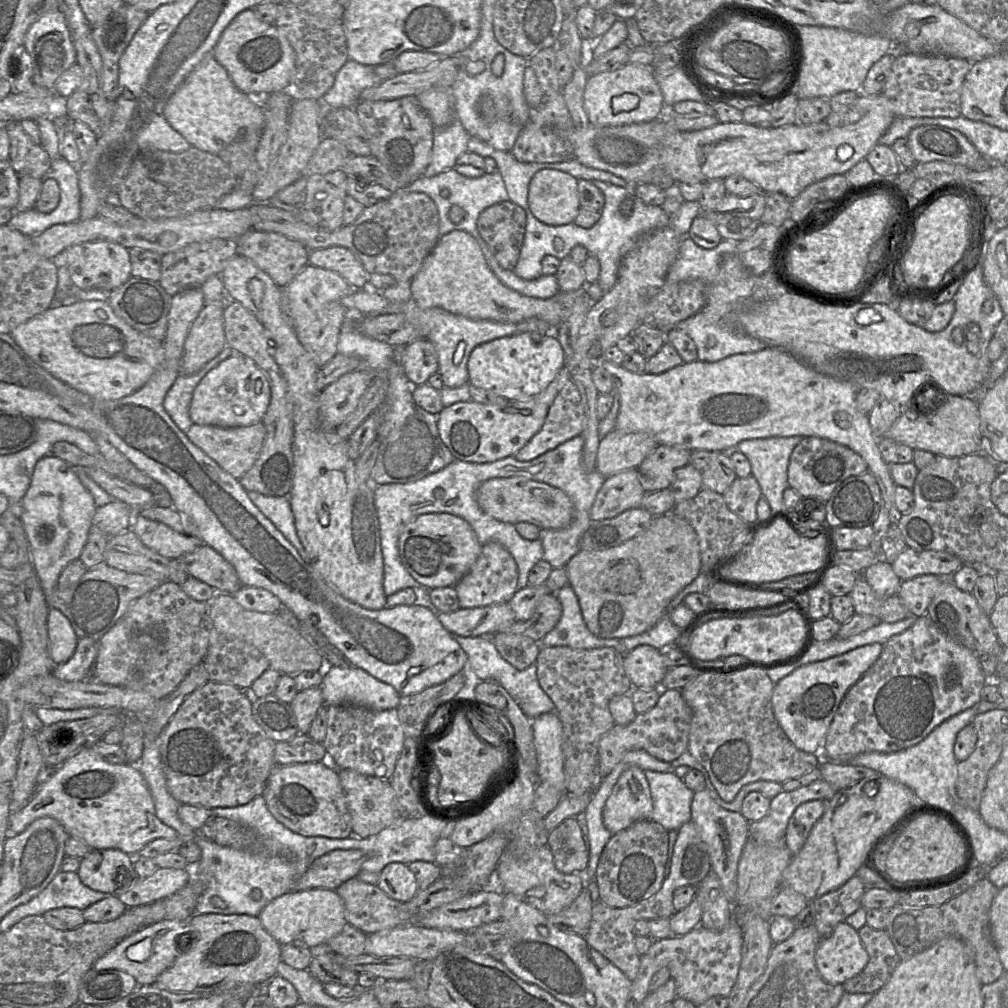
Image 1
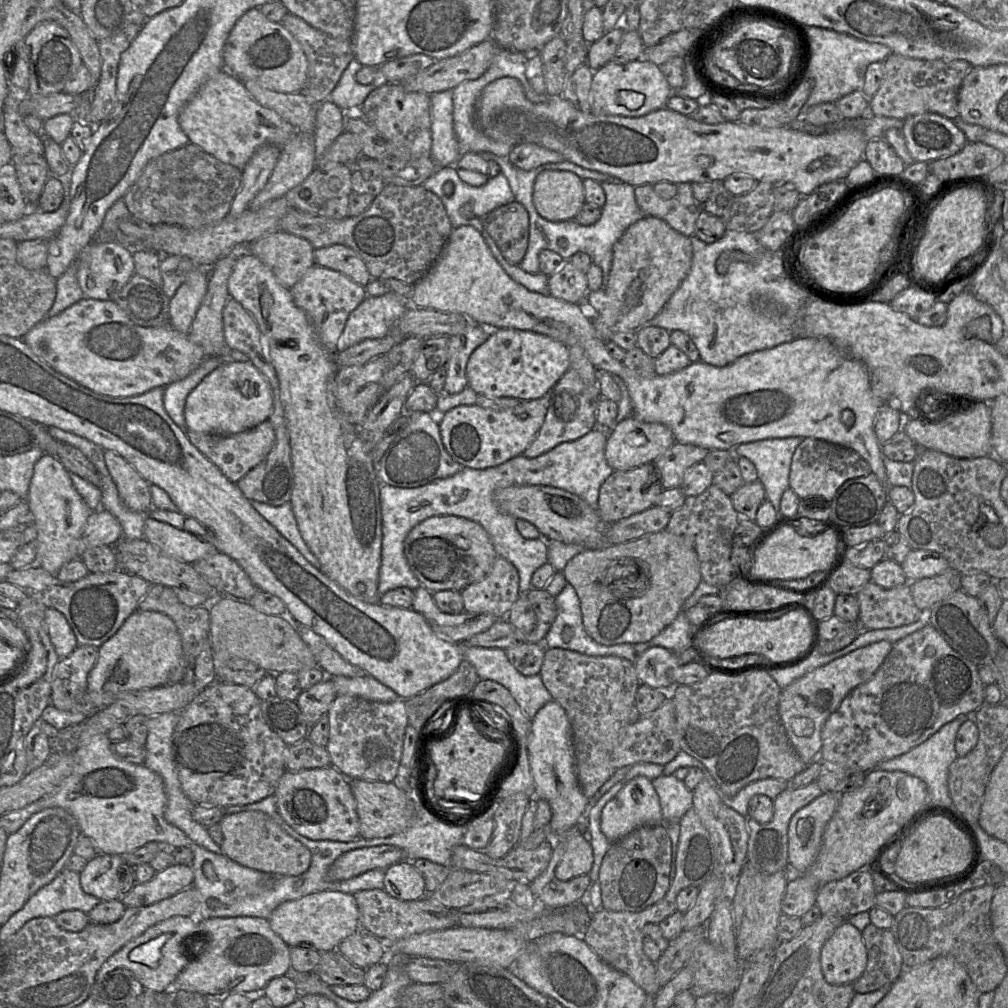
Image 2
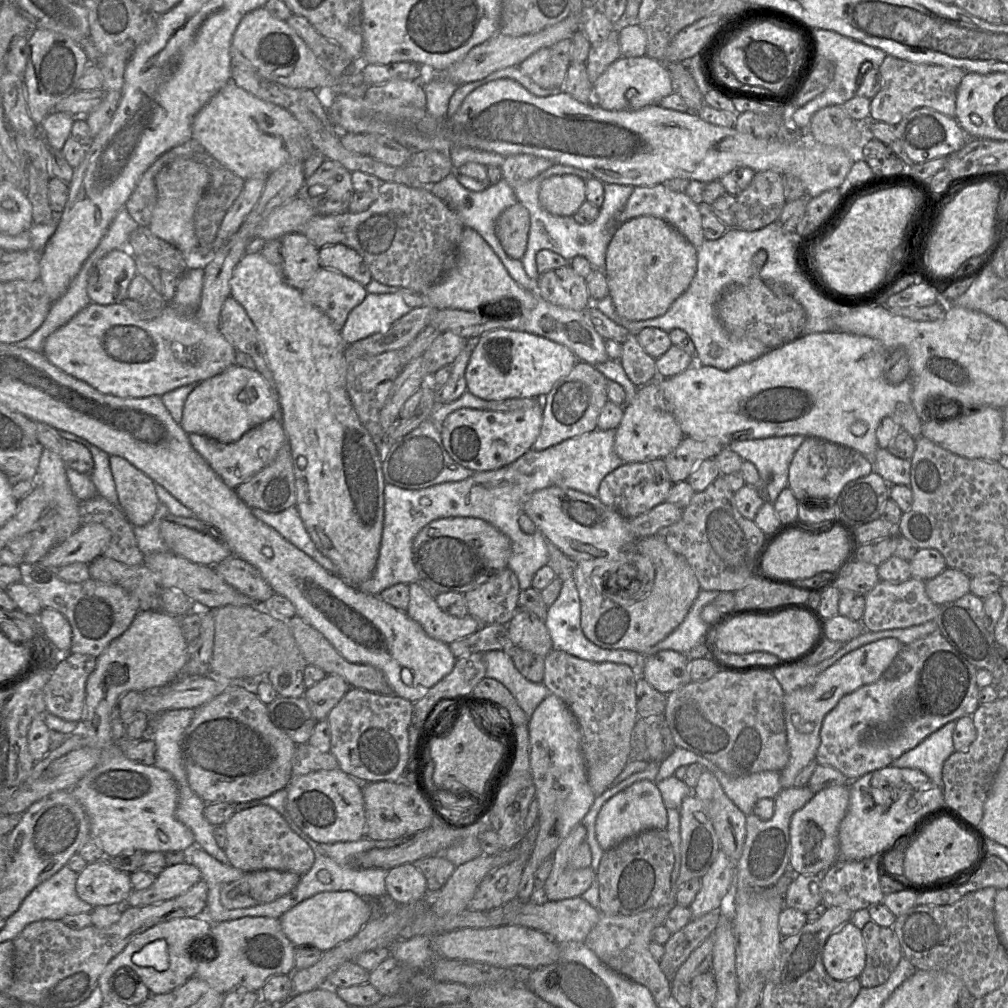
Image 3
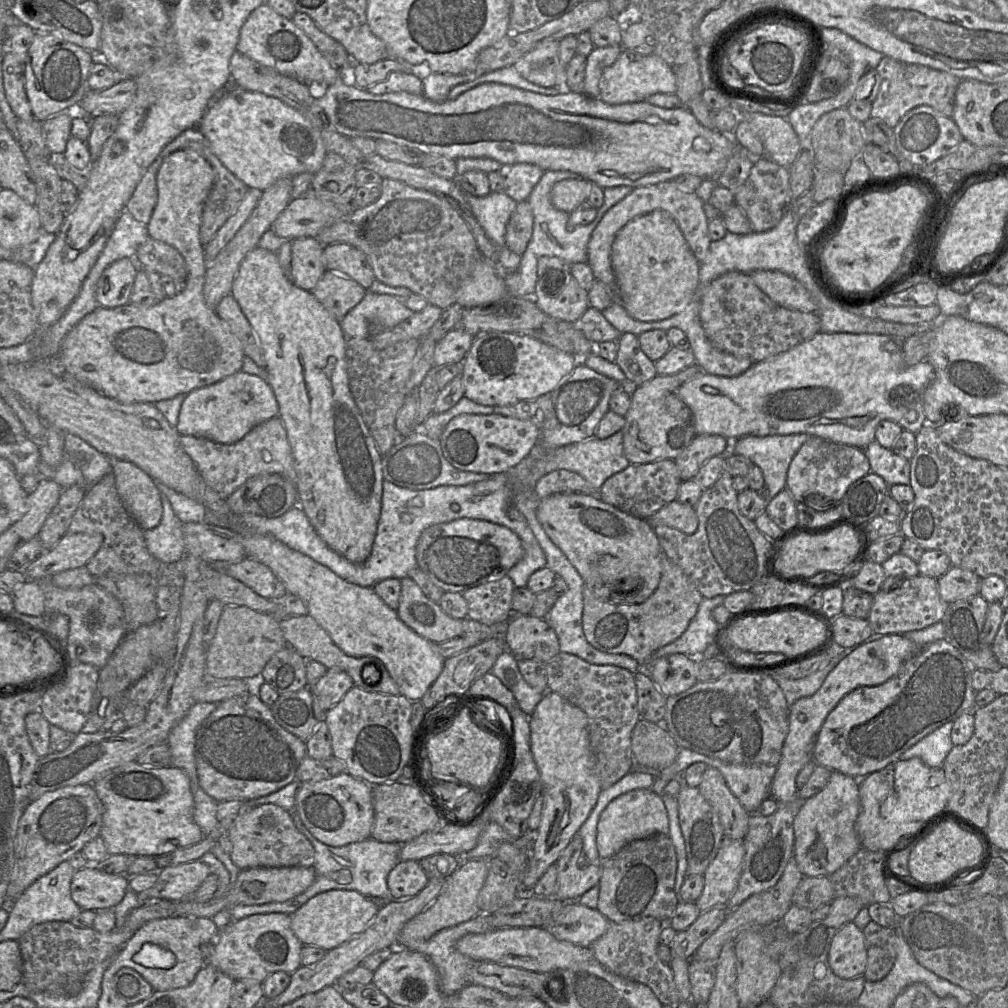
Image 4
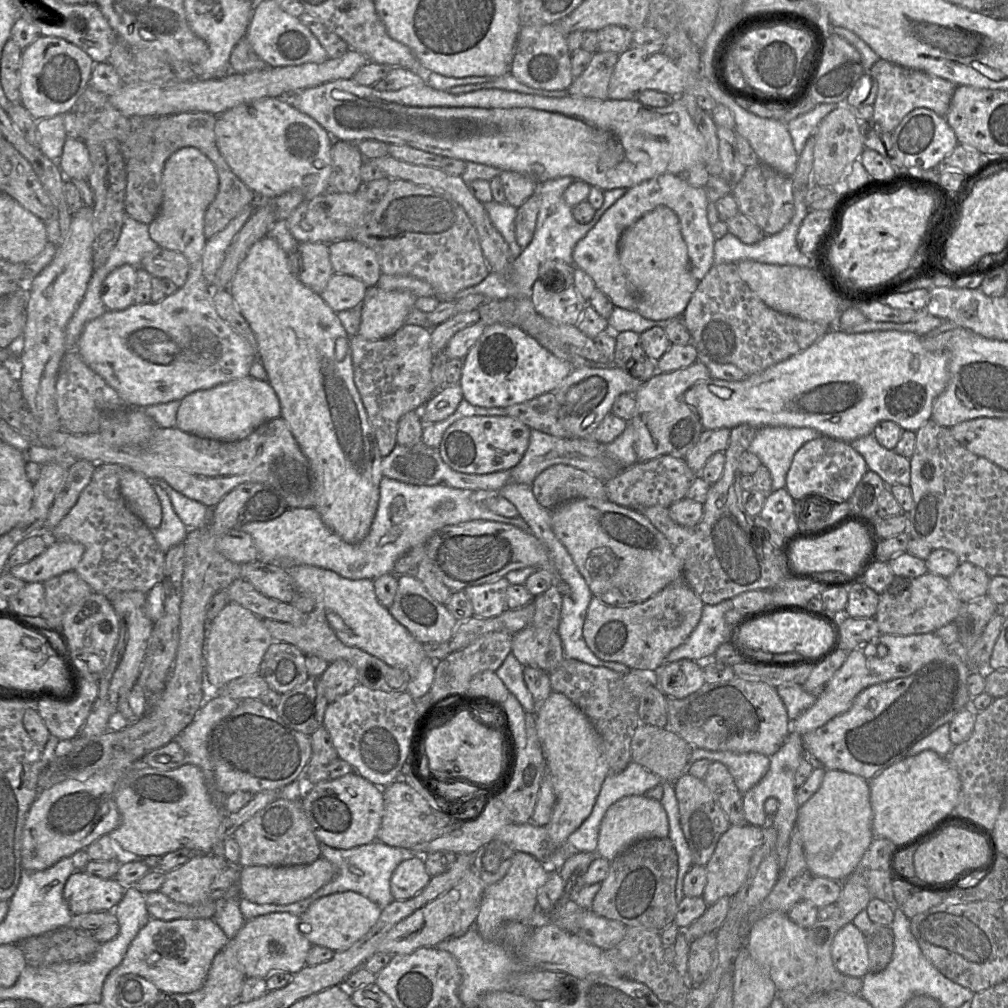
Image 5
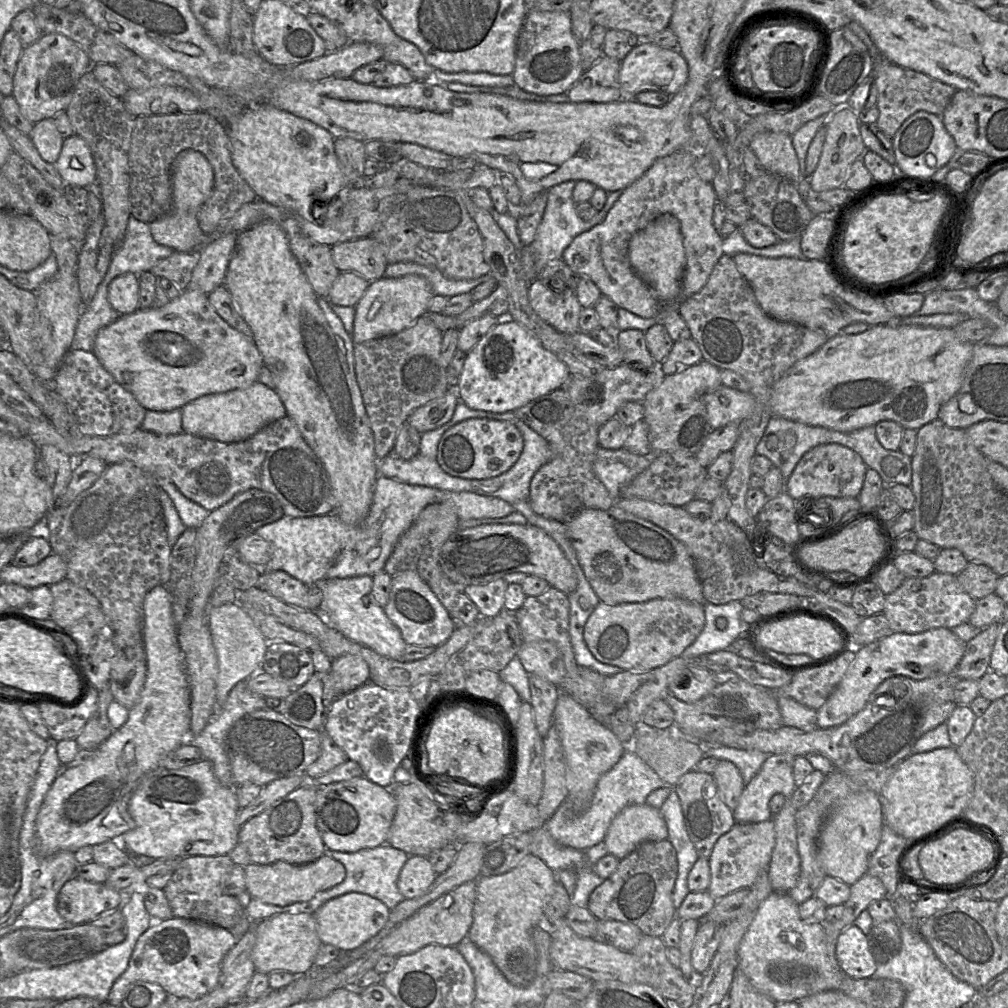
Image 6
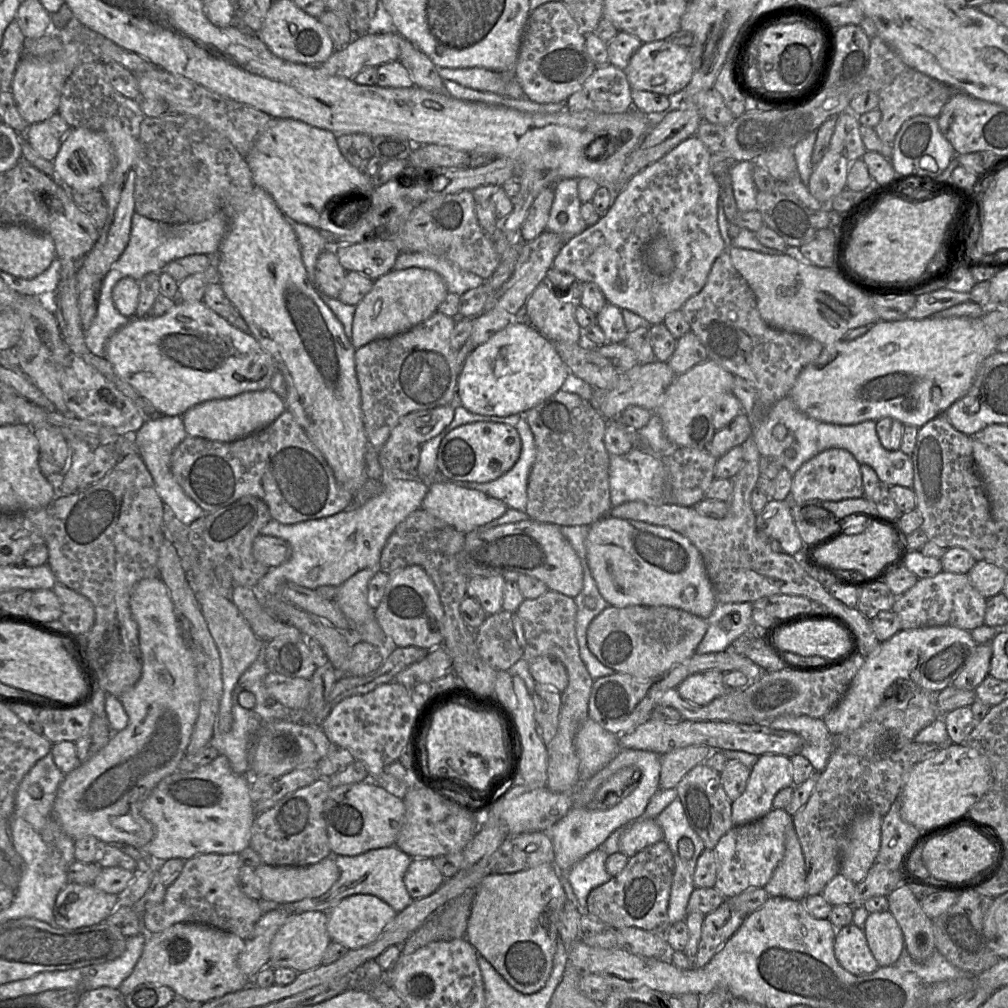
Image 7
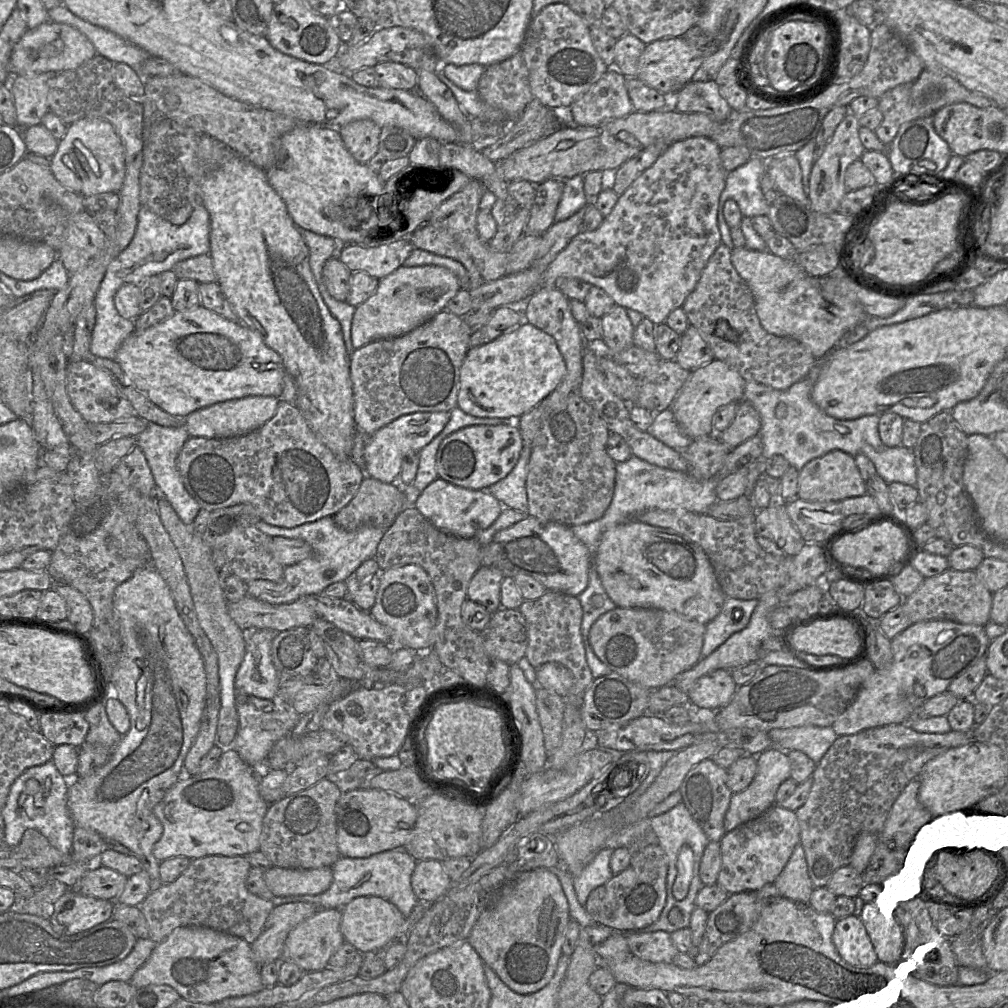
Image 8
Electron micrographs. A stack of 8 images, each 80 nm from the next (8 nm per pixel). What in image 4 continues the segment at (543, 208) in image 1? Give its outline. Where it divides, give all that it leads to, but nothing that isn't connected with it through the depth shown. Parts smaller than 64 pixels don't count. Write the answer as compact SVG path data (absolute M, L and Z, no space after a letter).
M566 179L554 184L550 200L553 206L563 212L571 213L587 200L591 182L585 179Z

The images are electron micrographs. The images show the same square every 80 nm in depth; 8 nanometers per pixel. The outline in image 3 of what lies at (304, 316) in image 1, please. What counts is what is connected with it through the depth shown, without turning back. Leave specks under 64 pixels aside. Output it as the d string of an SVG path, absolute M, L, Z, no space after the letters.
M321 267L301 290L303 299L324 312L341 332L350 311L367 295L366 289L345 275Z

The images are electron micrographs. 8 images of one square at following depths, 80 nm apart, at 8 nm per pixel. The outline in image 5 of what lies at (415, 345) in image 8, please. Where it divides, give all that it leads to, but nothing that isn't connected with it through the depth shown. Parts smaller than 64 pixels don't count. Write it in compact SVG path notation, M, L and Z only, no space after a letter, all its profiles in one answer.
M404 325L393 335L379 340L366 340L359 335L350 337L354 383L377 441L379 453L386 457L394 449L397 426L400 418L410 411L420 411L435 394L431 378L434 355L430 347L430 328L418 325Z

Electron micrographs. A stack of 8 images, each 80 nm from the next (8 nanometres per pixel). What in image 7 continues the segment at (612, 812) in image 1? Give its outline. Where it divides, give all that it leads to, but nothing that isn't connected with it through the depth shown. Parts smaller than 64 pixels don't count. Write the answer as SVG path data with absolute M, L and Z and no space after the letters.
M639 819L626 828L620 840L620 852L632 857L645 847L663 840L663 831L655 819Z

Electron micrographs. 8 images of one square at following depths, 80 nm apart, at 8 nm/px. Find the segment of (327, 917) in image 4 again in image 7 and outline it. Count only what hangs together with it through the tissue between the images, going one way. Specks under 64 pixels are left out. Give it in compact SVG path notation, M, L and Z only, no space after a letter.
M355 894L341 900L328 912L327 931L332 941L355 950L374 942L397 912L377 896Z

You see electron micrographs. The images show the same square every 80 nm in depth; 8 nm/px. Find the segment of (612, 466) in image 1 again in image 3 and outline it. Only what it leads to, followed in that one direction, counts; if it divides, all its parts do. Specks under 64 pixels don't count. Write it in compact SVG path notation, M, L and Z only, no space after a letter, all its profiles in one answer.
M637 390L634 400L624 406L623 418L615 429L614 450L624 463L663 459L677 448L684 437L675 417L666 411L650 406L639 398Z

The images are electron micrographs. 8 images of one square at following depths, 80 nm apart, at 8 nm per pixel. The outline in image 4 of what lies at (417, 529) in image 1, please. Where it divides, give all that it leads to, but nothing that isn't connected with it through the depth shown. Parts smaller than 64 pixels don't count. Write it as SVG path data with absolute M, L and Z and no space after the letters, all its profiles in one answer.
M460 518L432 525L416 544L416 563L433 584L444 592L459 592L499 579L520 561L524 549L519 536L490 521Z

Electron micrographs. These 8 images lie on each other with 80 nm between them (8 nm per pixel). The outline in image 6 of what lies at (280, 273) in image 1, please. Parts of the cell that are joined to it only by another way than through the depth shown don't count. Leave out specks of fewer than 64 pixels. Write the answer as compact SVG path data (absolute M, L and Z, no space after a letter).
M313 244L306 254L304 264L300 265L313 290L326 298L333 282L340 274L333 261L331 247Z

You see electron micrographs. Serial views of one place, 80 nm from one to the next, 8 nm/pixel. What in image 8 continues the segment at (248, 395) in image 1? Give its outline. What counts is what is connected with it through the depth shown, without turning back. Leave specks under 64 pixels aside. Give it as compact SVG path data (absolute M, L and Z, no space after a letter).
M249 396L196 410L184 419L190 437L231 438L257 430L276 413L279 399L273 396Z

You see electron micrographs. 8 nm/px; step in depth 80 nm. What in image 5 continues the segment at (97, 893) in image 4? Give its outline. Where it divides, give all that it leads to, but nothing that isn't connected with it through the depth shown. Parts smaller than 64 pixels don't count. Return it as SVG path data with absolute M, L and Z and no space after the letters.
M76 870L64 886L63 897L73 916L114 911L127 887L115 877L103 879L84 870Z

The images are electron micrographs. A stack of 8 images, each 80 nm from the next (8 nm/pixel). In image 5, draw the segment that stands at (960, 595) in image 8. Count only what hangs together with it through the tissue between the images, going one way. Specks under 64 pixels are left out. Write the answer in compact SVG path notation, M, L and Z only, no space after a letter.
M929 572L917 578L895 576L892 583L879 595L874 618L881 634L934 633L937 629L955 620L962 603L953 593L948 579L945 577Z

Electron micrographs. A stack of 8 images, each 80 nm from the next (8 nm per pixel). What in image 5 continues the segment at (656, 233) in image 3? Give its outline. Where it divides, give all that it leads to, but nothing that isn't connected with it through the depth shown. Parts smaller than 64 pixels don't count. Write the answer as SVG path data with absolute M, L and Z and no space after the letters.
M658 206L623 231L618 254L625 275L638 297L636 311L650 320L681 317L699 281L690 268L687 245L676 213Z

